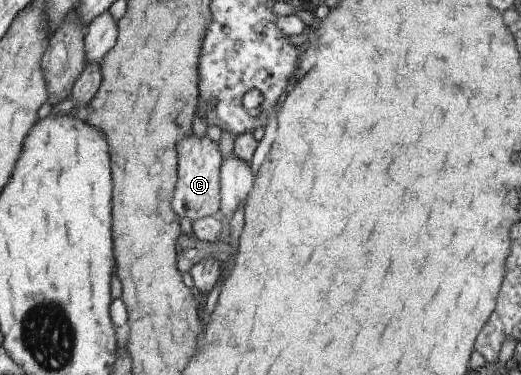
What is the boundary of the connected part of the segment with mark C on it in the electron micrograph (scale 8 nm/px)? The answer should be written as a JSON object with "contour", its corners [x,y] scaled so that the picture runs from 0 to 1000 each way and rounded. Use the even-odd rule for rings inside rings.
{"contour":[[[369,352],[361,365],[349,365],[342,381],[344,485],[336,509],[332,552],[345,579],[357,579],[365,592],[388,579],[422,571],[424,557],[424,453],[428,419],[418,397],[418,381],[403,371],[399,355],[378,365]]]}

